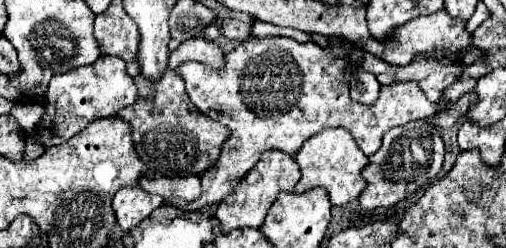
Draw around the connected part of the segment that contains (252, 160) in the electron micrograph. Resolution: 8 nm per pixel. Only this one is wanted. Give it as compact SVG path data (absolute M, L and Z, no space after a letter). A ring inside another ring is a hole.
M264 37L244 39L234 51L224 55L224 67L214 69L204 63L182 63L176 73L186 83L186 93L192 103L214 121L222 123L232 131L224 153L218 163L204 173L202 195L192 203L180 203L168 199L168 203L184 209L198 211L204 205L214 205L224 199L236 185L236 179L244 177L266 151L282 151L296 155L306 139L322 129L342 127L352 133L358 147L372 155L380 149L382 135L408 121L434 117L434 103L428 103L426 95L416 83L394 83L384 87L384 105L360 105L348 95L348 83L353 66L346 59L330 55L314 43L294 43L288 37ZM304 55L326 55L310 61L310 77L306 65L304 77Z

